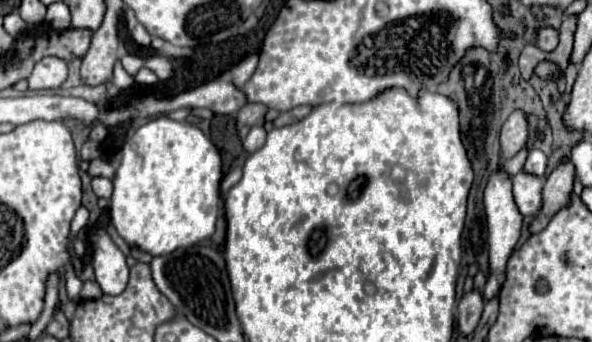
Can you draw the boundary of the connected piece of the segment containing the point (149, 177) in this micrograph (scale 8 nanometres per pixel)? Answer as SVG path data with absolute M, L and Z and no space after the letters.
M158 116L128 134L122 146L122 160L114 174L114 192L110 198L110 220L128 246L136 246L150 256L170 254L176 248L192 246L214 234L220 202L222 162L216 146L198 126Z

